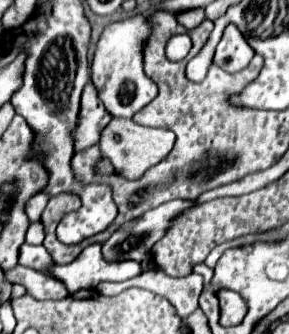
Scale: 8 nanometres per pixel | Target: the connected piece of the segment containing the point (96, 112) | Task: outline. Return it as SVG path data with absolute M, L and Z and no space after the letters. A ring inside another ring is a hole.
M88 83L82 91L80 101L80 113L78 113L78 125L72 133L74 141L74 153L84 151L100 141L100 133L110 123L110 113L106 113L102 101L98 101L96 89L92 83Z

